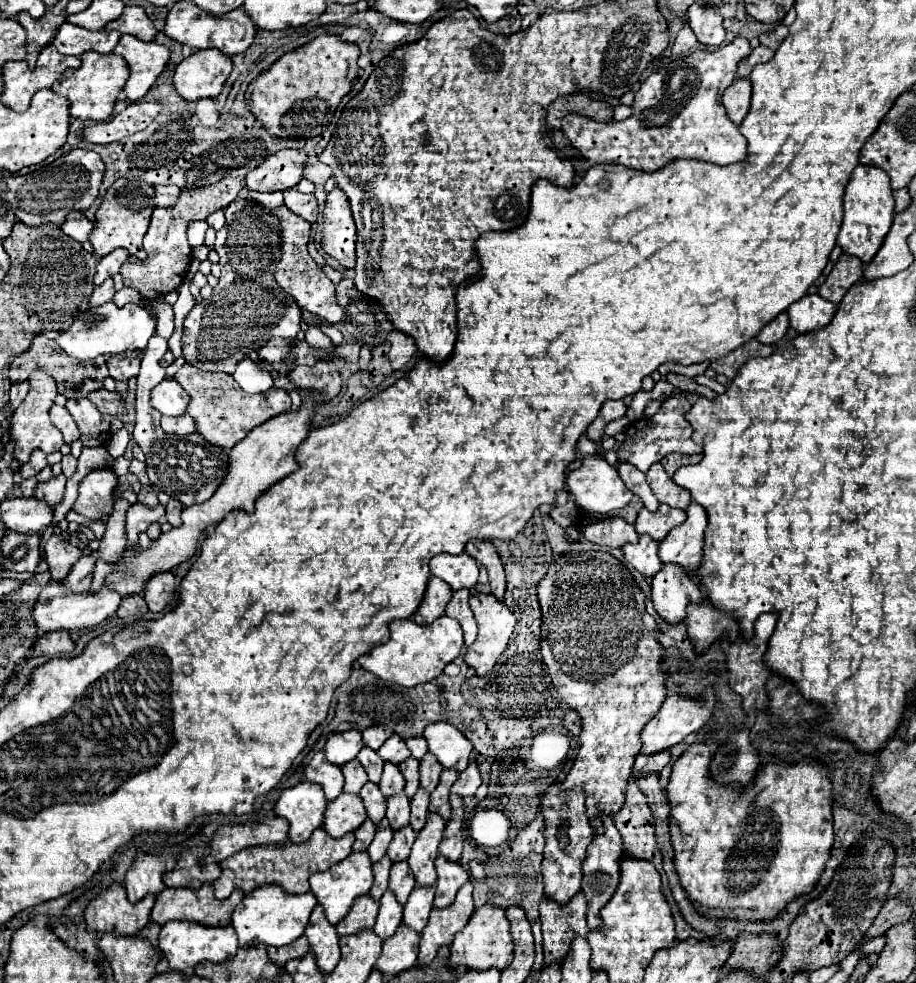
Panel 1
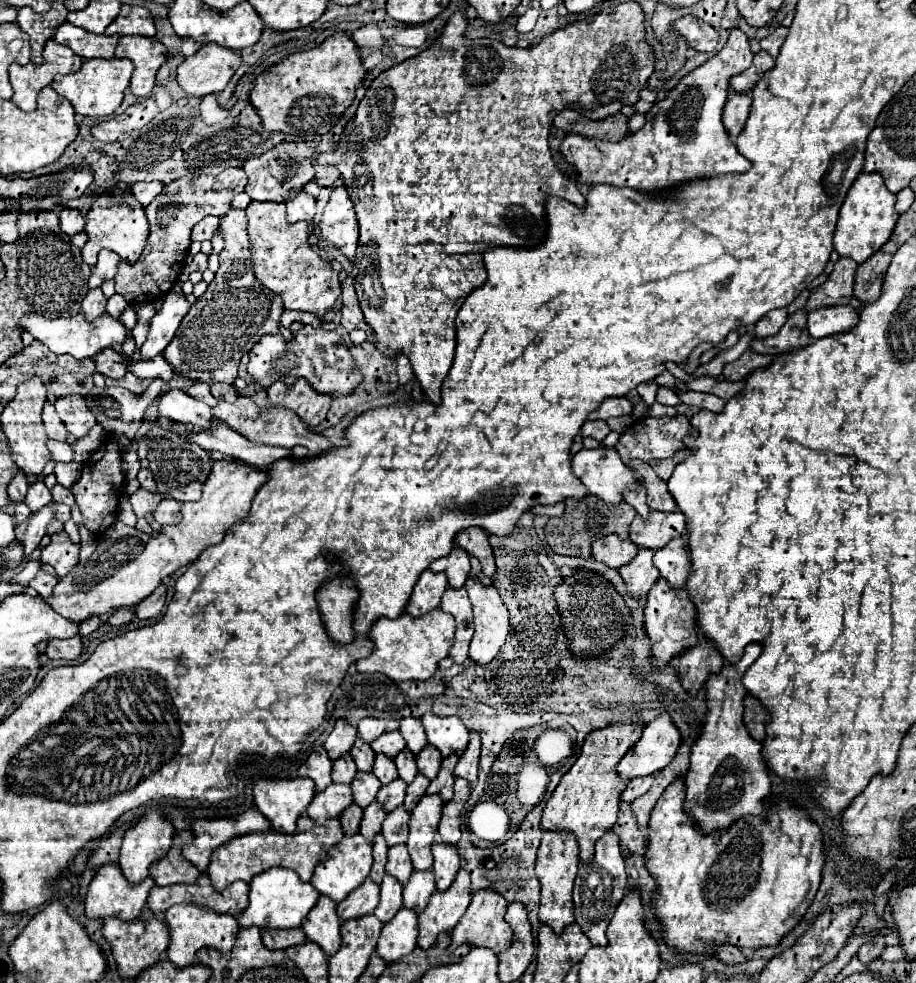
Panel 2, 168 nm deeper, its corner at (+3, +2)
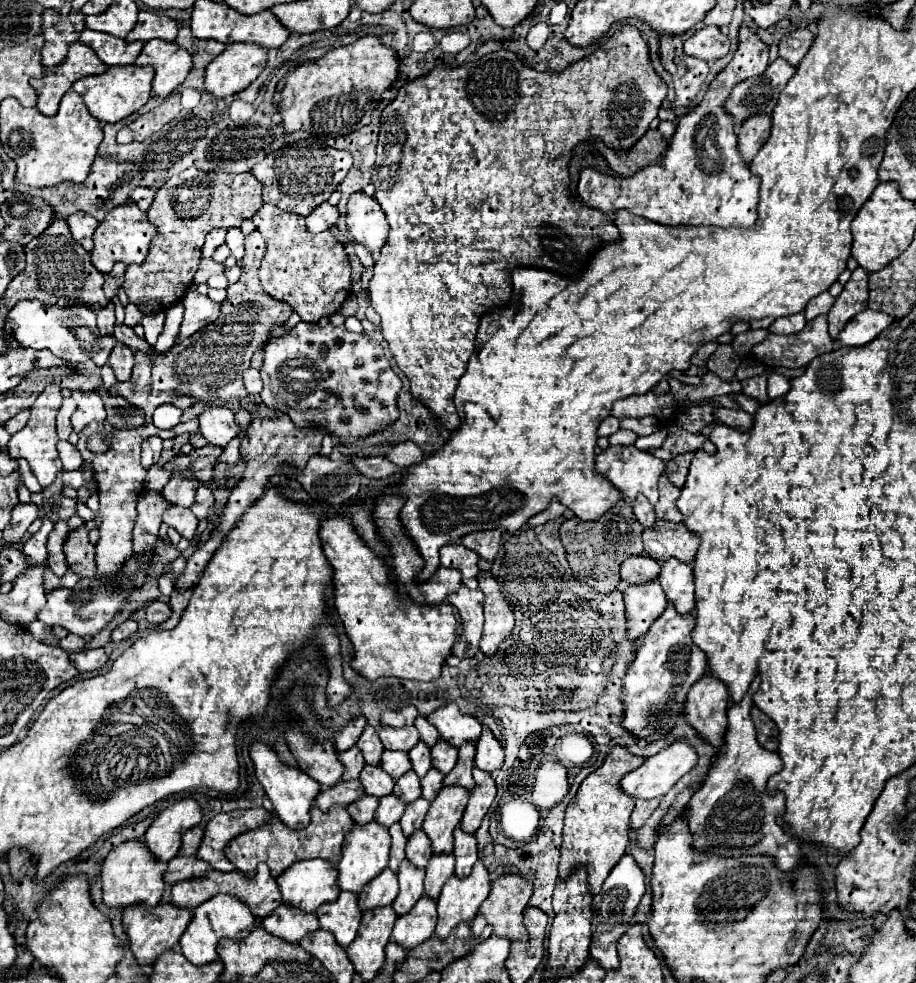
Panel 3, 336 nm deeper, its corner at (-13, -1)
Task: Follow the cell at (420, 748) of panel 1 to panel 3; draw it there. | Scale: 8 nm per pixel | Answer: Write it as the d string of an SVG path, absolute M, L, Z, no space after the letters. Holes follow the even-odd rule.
M418 716L416 718L416 722L414 722L414 726L416 726L416 730L420 732L420 740L428 746L428 748L432 748L436 742L438 742L438 732L436 732L436 728L426 720L426 718L422 718L422 716Z

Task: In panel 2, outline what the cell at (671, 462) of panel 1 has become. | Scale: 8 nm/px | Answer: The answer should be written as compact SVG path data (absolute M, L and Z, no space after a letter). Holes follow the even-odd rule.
M682 449L680 453L674 453L674 455L672 455L672 457L668 457L668 459L660 459L660 461L656 461L656 459L654 459L650 465L652 465L652 469L656 471L656 475L658 475L660 479L668 481L668 479L670 479L670 475L672 475L672 471L674 471L674 467L676 467L680 461L684 461L688 455L690 455L690 451Z

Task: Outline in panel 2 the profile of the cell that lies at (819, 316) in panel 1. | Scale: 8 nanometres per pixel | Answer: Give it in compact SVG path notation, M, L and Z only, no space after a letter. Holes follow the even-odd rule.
M852 305L816 309L808 313L808 329L812 339L830 337L854 329L858 323L858 309Z

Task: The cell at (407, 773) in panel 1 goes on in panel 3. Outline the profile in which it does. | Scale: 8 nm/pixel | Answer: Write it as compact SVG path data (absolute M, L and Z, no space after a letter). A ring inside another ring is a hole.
M422 740L408 752L408 756L410 756L410 762L412 762L412 770L420 776L420 778L424 778L426 776L426 772L432 768L430 766L430 748L426 746L426 744L422 744Z

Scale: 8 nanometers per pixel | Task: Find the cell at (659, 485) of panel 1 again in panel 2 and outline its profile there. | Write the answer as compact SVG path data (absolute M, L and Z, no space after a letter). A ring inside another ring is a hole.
M642 463L636 467L636 471L642 475L644 479L644 487L646 487L646 501L648 507L654 511L678 511L672 495L666 489L666 481L662 481L648 463Z

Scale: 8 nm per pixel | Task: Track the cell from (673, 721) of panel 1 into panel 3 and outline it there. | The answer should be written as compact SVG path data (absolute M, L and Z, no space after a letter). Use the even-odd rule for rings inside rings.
M676 738L672 744L668 744L666 748L662 748L658 754L650 756L644 760L642 766L638 766L636 770L632 770L630 774L626 774L620 782L622 790L628 792L634 798L656 798L656 796L664 796L684 774L688 774L694 766L698 764L698 754L696 750L690 746L690 742L686 738Z

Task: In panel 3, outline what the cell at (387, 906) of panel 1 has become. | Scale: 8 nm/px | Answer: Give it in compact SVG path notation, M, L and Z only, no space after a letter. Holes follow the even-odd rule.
M404 860L400 864L398 882L400 882L400 894L394 900L392 908L396 910L398 916L402 916L402 914L408 914L410 908L414 908L414 904L424 894L424 886L422 886L422 882L424 882L424 870L418 870L408 860Z

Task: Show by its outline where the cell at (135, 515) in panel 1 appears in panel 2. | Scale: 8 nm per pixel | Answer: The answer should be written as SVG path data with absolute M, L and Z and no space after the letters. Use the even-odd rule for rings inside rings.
M140 487L140 489L130 497L130 503L132 503L134 513L136 513L138 517L146 517L146 515L150 515L150 513L156 509L156 505L158 505L162 499L164 499L162 493L150 493L150 491L146 491L146 489Z

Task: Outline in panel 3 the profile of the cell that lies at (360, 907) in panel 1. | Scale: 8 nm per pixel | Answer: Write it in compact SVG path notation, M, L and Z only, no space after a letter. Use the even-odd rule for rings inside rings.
M386 868L382 874L378 874L374 880L370 880L368 886L358 894L358 908L362 912L380 908L380 906L390 906L398 896L398 880L396 874Z

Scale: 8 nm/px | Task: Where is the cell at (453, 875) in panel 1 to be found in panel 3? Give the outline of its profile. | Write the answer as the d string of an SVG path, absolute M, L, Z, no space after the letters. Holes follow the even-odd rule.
M456 828L454 832L454 858L456 858L456 878L466 878L478 860L478 848L476 838L472 834L462 832Z

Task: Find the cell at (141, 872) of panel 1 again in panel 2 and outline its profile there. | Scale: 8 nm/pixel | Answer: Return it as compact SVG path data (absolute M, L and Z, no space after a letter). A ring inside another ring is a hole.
M160 809L148 811L134 827L124 833L120 849L120 867L130 883L148 877L148 867L162 859L174 839L174 825Z

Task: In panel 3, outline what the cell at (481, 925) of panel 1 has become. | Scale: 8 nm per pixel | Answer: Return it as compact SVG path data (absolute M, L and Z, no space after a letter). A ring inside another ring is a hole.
M504 876L492 882L492 890L490 896L486 898L486 902L480 906L474 922L472 922L472 936L478 938L484 930L484 926L492 926L496 936L508 938L510 942L514 940L528 940L528 932L522 924L522 912L528 906L528 898L532 896L532 884L524 882L520 876Z

